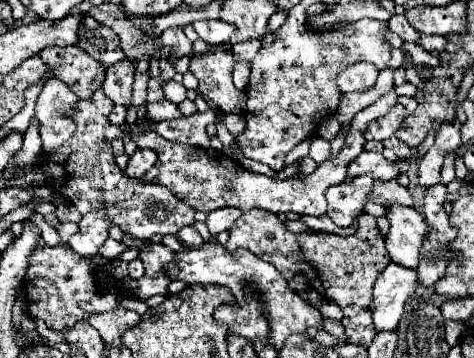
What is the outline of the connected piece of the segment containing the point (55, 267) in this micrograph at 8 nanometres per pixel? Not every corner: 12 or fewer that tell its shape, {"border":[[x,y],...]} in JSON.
{"border":[[56,226],[60,244],[34,250],[24,278],[28,314],[52,330],[84,318],[96,284],[92,258]]}

